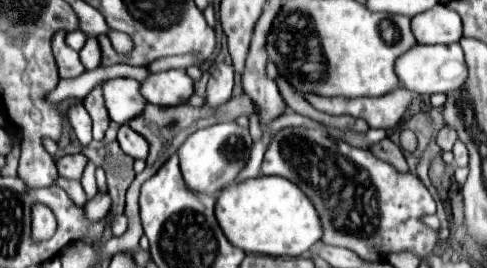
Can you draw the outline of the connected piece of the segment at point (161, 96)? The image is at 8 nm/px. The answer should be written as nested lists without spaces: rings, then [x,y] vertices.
[[[185,70],[149,74],[145,82],[141,82],[141,94],[149,104],[157,106],[185,104],[193,94],[193,80],[185,74]]]

